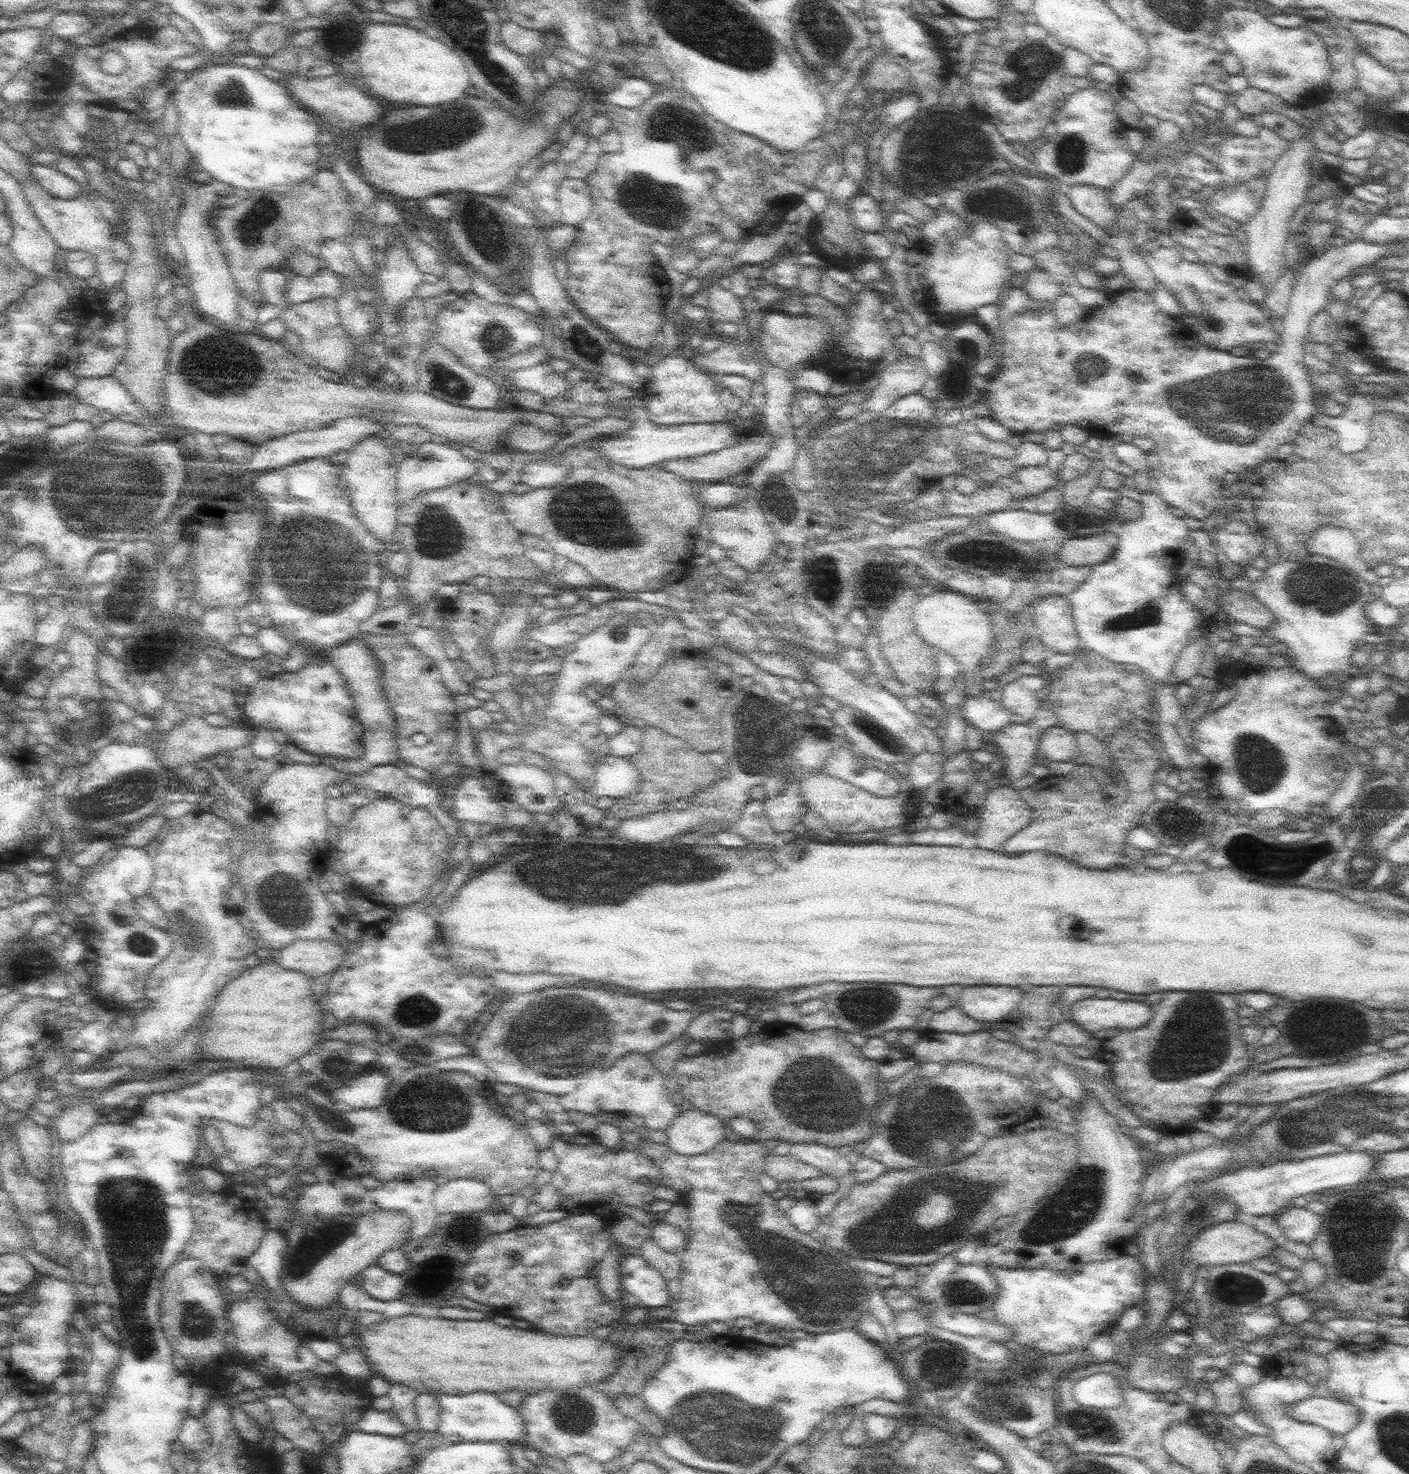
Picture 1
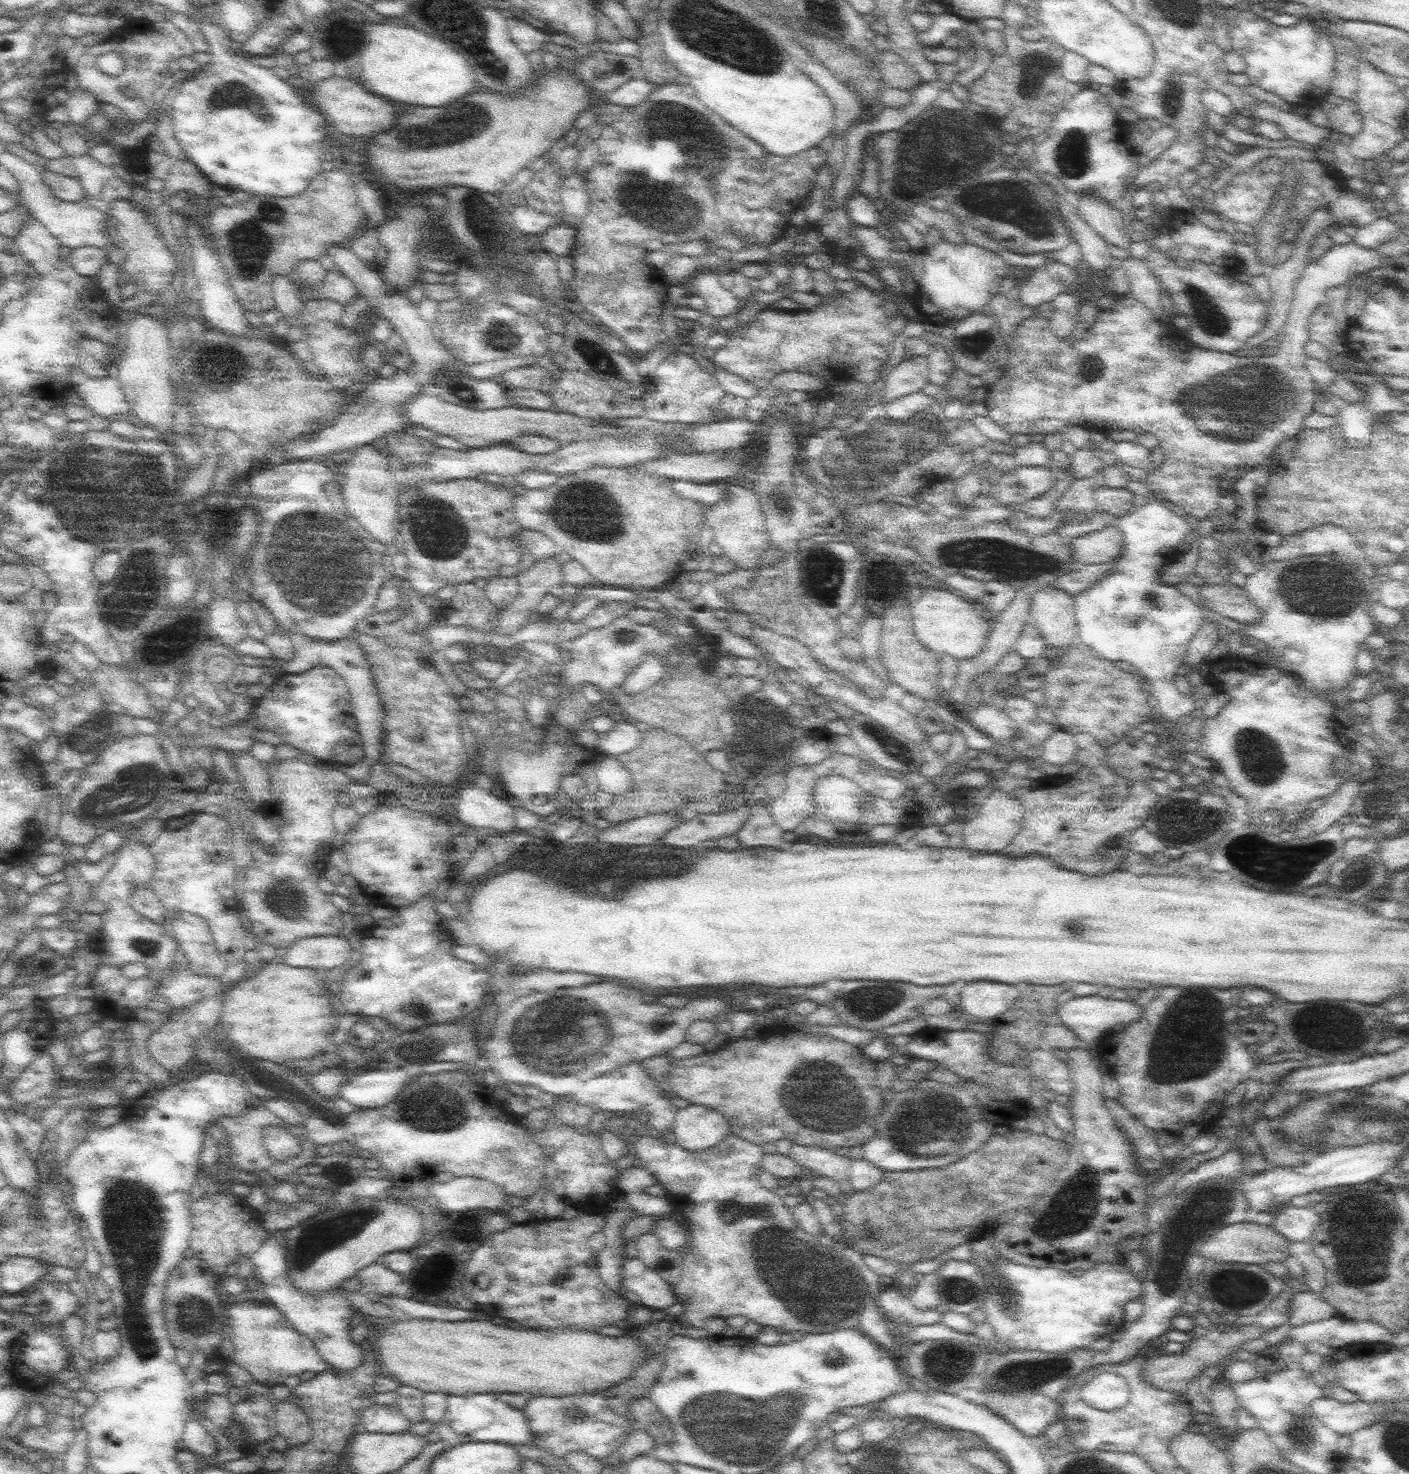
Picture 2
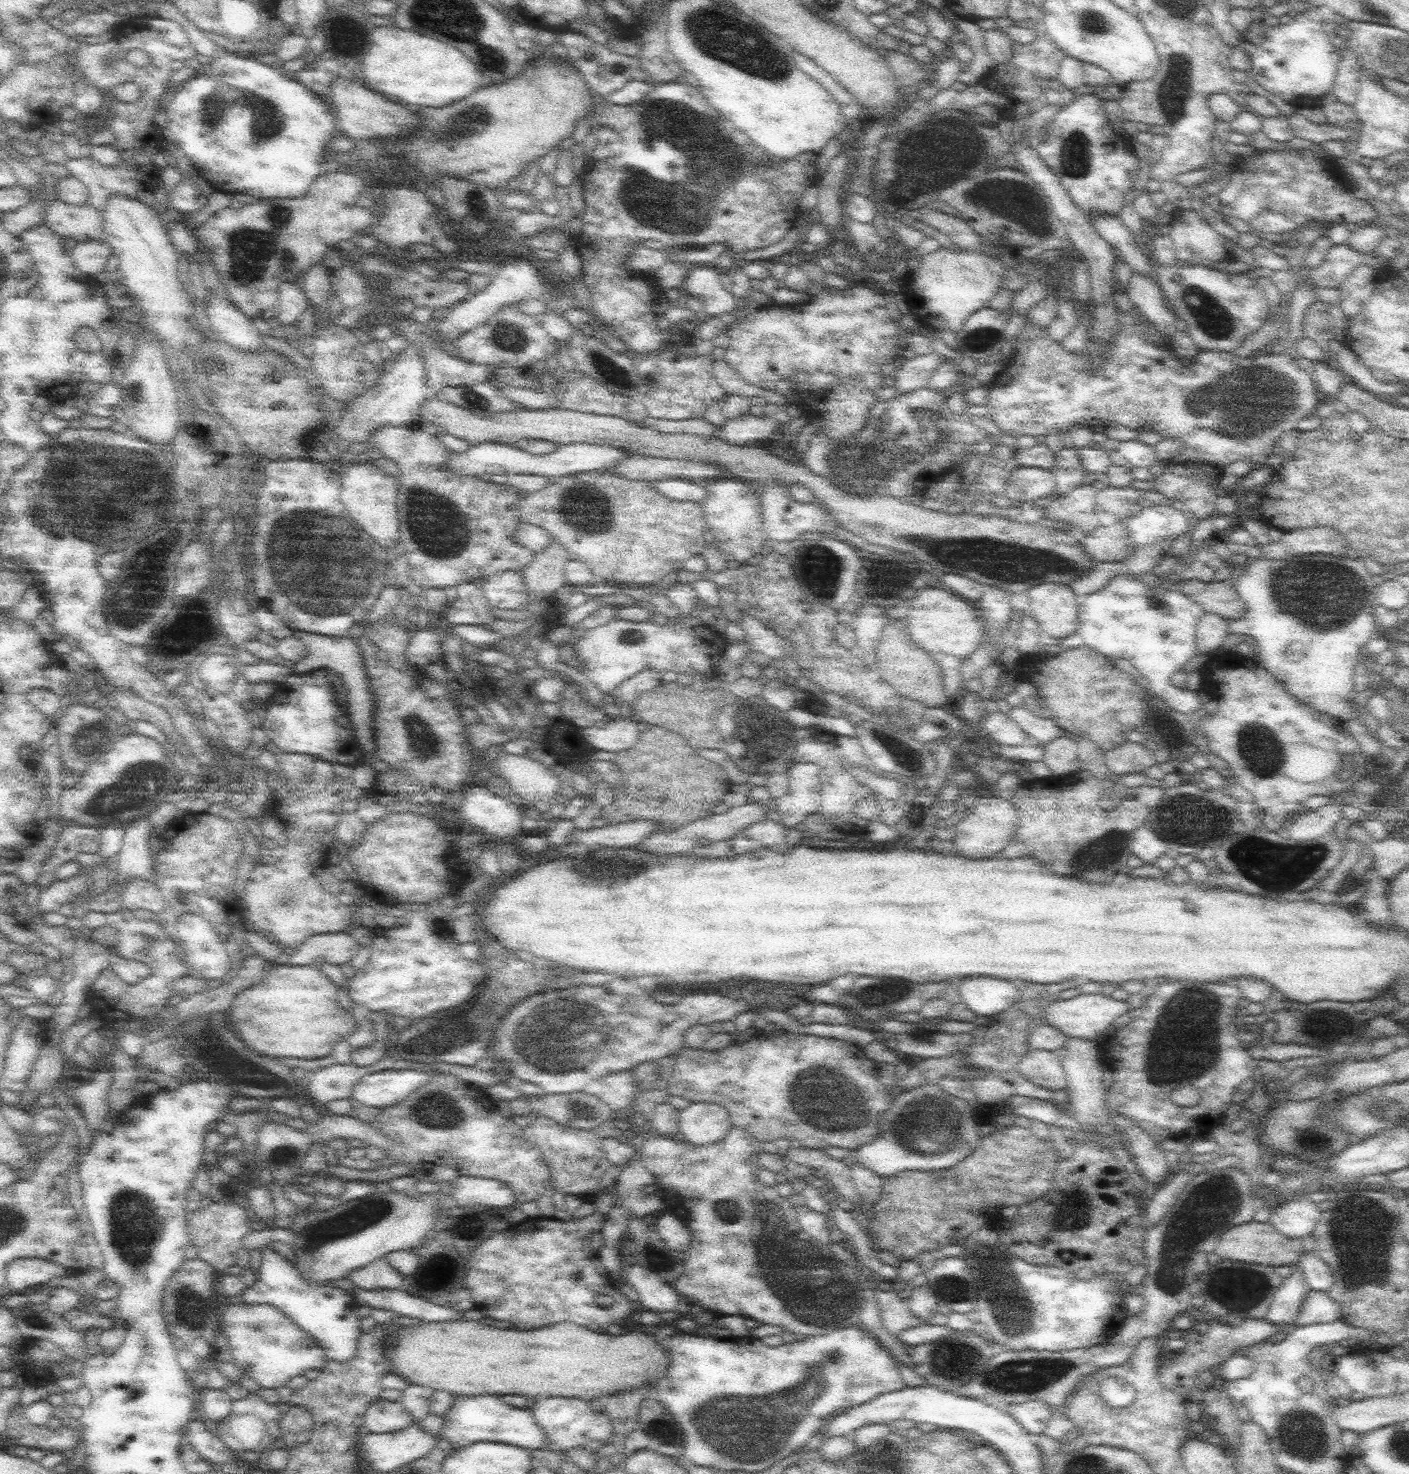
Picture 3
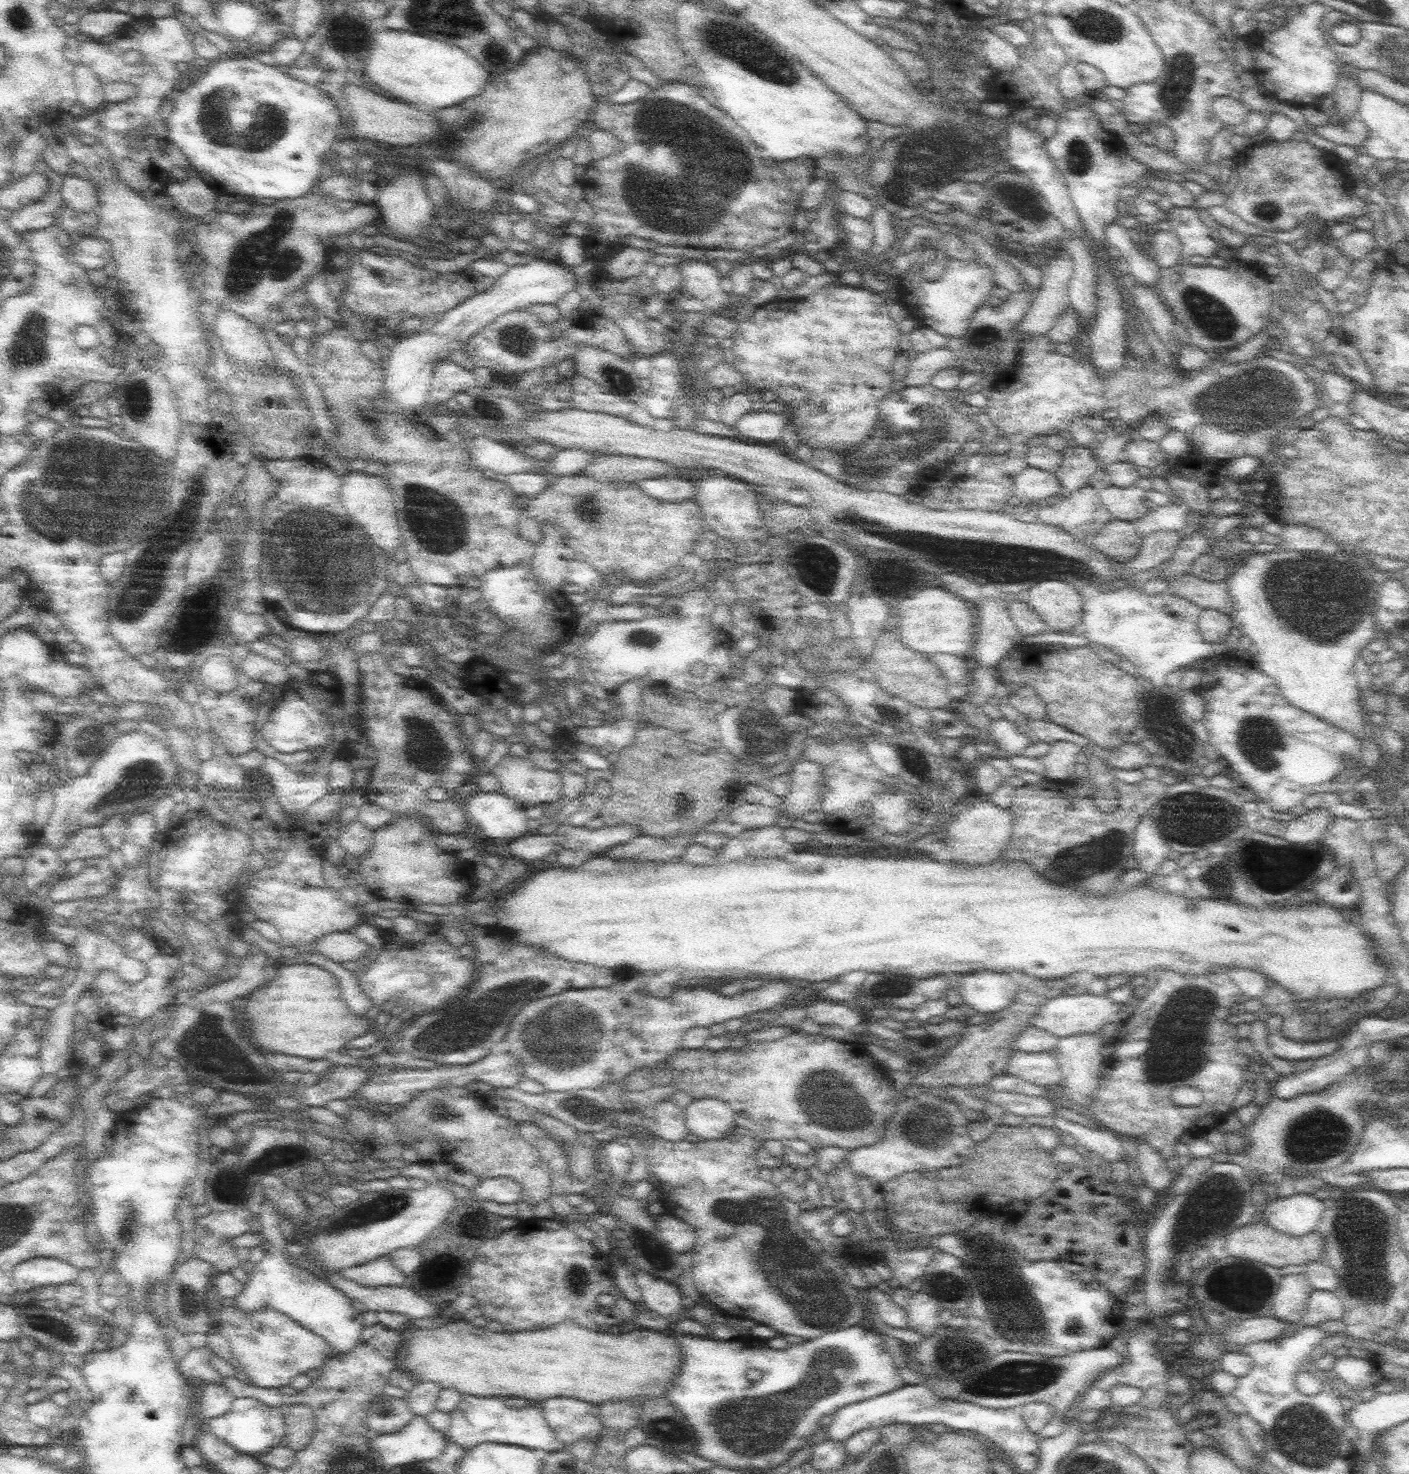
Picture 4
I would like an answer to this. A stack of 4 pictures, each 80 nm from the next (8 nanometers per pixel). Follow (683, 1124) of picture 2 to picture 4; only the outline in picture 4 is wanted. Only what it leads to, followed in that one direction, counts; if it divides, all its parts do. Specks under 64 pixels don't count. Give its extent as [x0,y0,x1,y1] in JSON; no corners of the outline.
[685,1099,736,1140]

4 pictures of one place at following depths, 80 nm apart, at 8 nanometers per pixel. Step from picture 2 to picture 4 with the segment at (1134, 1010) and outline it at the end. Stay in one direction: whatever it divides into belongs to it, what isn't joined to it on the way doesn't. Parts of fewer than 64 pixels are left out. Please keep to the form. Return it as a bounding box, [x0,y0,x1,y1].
[1030,994,1122,1039]

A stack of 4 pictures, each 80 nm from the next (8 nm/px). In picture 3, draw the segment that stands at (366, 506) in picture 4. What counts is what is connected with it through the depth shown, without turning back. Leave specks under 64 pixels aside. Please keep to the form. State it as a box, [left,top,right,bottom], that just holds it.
[341,464,400,549]

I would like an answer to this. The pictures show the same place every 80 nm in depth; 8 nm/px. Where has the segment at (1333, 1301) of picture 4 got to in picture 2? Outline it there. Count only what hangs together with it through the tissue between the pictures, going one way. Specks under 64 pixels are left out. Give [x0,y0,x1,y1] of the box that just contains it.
[1289,1291,1338,1327]

